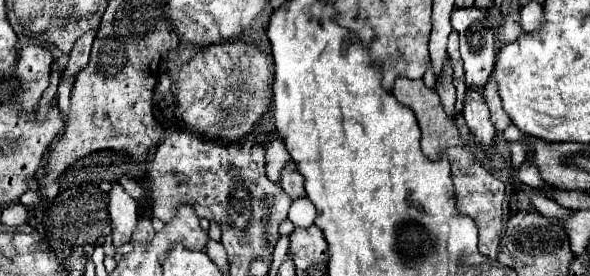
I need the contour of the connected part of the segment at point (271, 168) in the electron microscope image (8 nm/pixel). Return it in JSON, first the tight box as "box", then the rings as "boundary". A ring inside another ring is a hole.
{"box":[265,137,291,181],"boundary":[[[281,137],[273,139],[267,147],[265,147],[265,171],[267,171],[267,177],[271,181],[279,181],[279,171],[283,167],[283,163],[287,163],[291,159],[289,151],[285,149],[285,143]]]}

